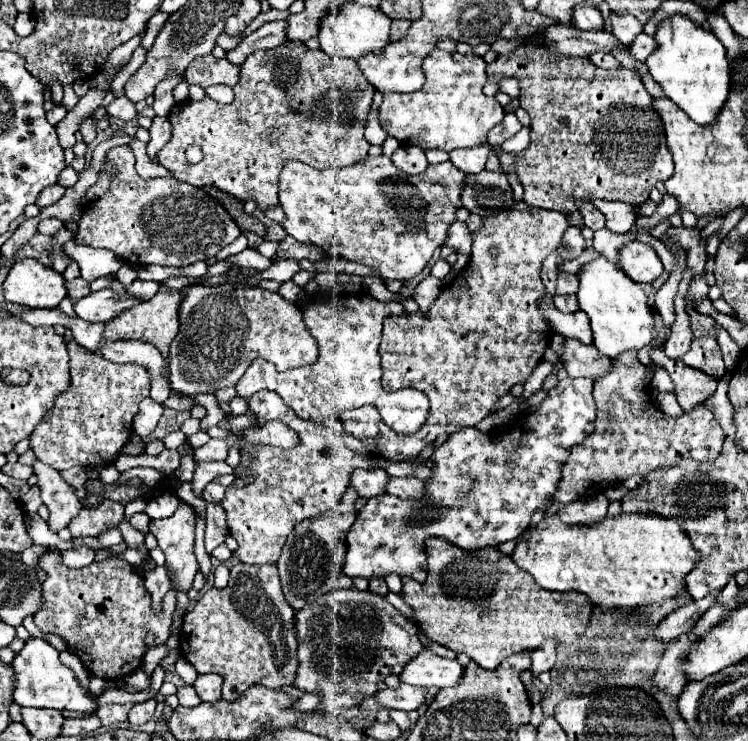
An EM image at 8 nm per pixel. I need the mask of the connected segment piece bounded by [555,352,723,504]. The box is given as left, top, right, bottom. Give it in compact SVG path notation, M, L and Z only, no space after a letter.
M623 352L613 360L611 372L595 382L595 430L583 444L571 448L571 456L563 464L559 492L555 494L557 502L569 504L575 500L575 494L595 494L629 476L647 476L657 468L675 466L683 456L697 462L711 462L721 454L723 430L705 406L695 408L691 414L685 412L681 418L671 418L653 406L651 394L645 390L647 382L647 366L637 360L635 352Z

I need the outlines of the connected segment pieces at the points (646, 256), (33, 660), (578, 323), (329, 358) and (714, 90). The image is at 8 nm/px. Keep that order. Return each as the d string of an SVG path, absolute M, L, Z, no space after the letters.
M631 242L623 246L619 252L619 262L625 274L637 284L651 284L663 274L663 264L657 252L643 242Z
M29 638L25 642L25 648L15 656L11 662L15 670L15 702L19 706L33 706L33 708L53 708L53 710L75 710L91 714L97 710L97 696L91 690L85 690L79 680L75 678L75 672L61 664L59 652L49 646L45 640Z
M549 296L543 298L541 302L541 312L547 318L549 326L553 328L553 332L565 336L565 338L577 338L583 344L591 344L593 336L591 336L591 326L587 324L587 314L585 312L575 312L575 314L563 314L555 308L553 300Z
M329 294L325 304L309 302L301 308L301 312L309 334L319 342L317 362L311 366L277 372L275 364L263 358L253 360L235 390L241 398L251 398L259 390L277 392L299 418L313 422L337 418L345 410L365 404L377 404L377 398L385 392L379 382L377 352L381 342L383 318L389 314L401 314L403 310L405 308L399 302L379 302L369 294Z
M679 14L661 22L655 40L657 50L647 58L649 74L663 88L665 96L693 122L711 126L731 90L731 68L725 56L725 46L713 36L713 32L695 26L687 16Z

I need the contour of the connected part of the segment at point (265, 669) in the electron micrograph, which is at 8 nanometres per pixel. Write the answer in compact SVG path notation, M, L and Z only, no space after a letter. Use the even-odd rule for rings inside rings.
M237 564L231 568L231 578L227 588L217 590L209 588L203 592L191 612L183 618L181 628L181 652L195 666L199 674L219 674L223 676L223 700L235 702L249 686L261 684L265 688L283 688L293 684L295 670L297 670L297 634L295 634L295 610L287 604L281 584L277 566L249 566Z

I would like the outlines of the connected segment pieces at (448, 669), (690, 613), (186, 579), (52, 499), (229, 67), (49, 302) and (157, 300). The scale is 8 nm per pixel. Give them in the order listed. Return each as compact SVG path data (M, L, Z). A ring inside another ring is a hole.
M423 650L417 658L413 658L401 674L401 682L425 686L425 688L445 688L459 684L463 676L463 666L457 660L439 658L431 650Z
M713 592L709 596L705 596L703 600L695 600L695 602L689 602L689 604L683 604L679 606L677 610L673 610L669 616L665 616L659 624L659 628L653 632L653 636L657 640L661 640L663 644L671 644L671 640L677 640L679 634L684 634L689 632L699 616L715 604L715 598L719 596L719 592Z
M179 502L177 512L165 520L151 520L149 532L157 538L159 548L165 552L167 566L175 572L175 586L185 592L193 584L199 564L193 554L197 516L187 502Z
M35 462L33 472L39 478L37 486L41 488L41 498L51 510L49 528L51 532L59 532L71 522L71 518L79 514L81 500L73 494L71 486L61 478L61 474L55 468L43 462Z
M213 54L199 56L195 58L187 70L185 70L185 80L189 84L197 84L201 88L209 88L213 84L225 84L225 86L235 86L239 82L239 70L241 66L233 66L229 60L219 60Z
M33 258L19 260L11 268L3 292L7 302L27 308L57 308L67 296L63 276Z
M165 286L159 288L159 292L139 304L139 306L133 306L131 310L119 314L119 318L111 320L107 326L105 326L105 332L103 332L103 338L107 342L111 340L143 340L143 342L149 342L153 346L159 348L159 352L169 358L169 344L171 340L175 338L175 334L179 332L179 316L177 316L177 308L179 308L179 302L181 302L183 294L179 290L169 290Z

